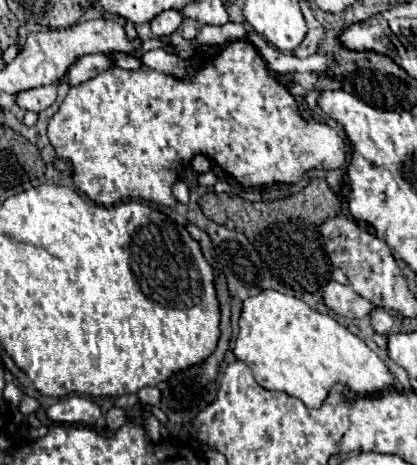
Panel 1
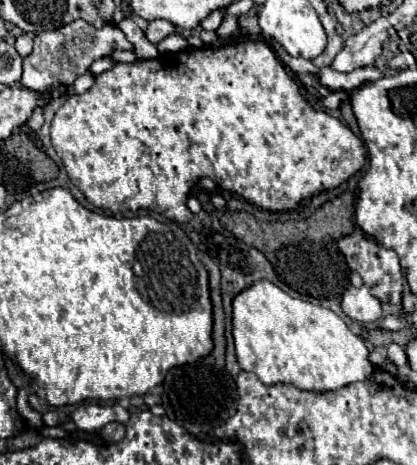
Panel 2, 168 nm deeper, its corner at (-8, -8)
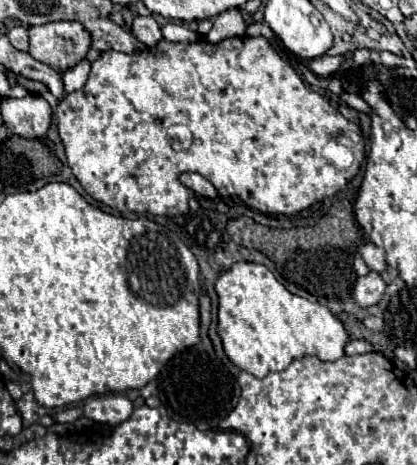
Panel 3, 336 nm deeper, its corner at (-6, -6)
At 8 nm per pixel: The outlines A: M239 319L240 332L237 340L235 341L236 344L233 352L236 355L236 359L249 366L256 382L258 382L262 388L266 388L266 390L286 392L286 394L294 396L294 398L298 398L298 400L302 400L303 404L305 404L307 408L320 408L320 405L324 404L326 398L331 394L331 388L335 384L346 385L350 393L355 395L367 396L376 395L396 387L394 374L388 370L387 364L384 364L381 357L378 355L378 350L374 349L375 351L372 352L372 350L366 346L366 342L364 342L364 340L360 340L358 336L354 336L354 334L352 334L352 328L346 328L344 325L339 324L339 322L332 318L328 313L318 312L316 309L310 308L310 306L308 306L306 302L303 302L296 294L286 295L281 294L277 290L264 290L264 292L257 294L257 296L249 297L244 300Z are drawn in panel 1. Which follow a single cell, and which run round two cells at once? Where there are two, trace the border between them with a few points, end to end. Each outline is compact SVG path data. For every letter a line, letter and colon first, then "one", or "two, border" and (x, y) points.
A: one

